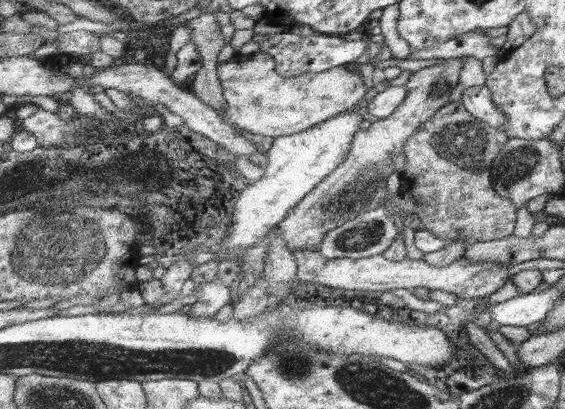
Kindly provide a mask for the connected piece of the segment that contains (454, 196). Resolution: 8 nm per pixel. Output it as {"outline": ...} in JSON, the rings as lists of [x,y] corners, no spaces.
{"outline":[[[462,99],[443,106],[420,131],[409,137],[405,145],[407,165],[402,171],[402,186],[395,197],[387,201],[389,215],[397,212],[401,217],[417,216],[425,230],[441,239],[493,241],[513,235],[517,227],[518,207],[511,198],[497,194],[493,185],[493,162],[497,153],[510,141],[505,132],[477,119],[467,111]]]}

